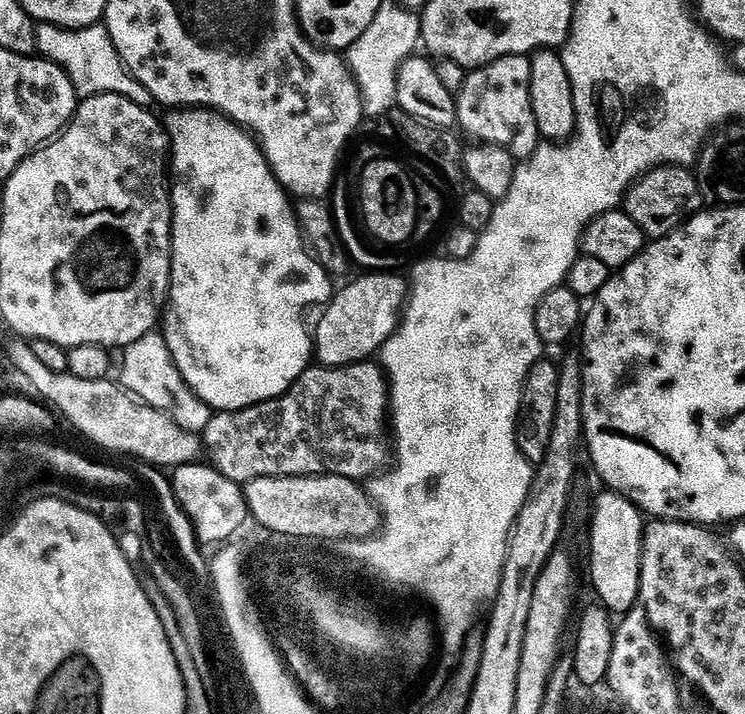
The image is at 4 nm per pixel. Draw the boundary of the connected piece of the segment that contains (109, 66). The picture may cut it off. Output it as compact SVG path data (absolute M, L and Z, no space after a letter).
M102 24L86 28L62 29L49 25L38 34L38 52L43 59L55 62L71 80L79 97L92 97L100 93L114 93L130 98L136 105L149 107L151 94L132 76L114 48L108 29Z

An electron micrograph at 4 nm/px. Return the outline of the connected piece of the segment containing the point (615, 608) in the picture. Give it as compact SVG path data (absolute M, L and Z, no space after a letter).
M604 490L597 498L592 512L592 565L588 572L592 575L595 599L613 614L630 611L640 593L645 527L645 513L622 494Z

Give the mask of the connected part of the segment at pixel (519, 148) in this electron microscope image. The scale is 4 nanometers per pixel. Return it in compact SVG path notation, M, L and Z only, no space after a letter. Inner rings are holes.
M507 56L506 58L498 58L494 62L484 64L480 68L473 68L465 75L464 85L460 92L455 93L456 98L456 122L459 131L469 136L469 141L479 142L481 144L493 144L499 148L505 148L511 156L515 156L517 161L523 162L532 156L538 145L542 142L540 131L538 130L538 122L534 122L534 106L530 102L530 59L528 56Z

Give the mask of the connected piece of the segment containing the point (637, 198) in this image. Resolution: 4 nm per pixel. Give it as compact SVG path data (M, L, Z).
M665 166L645 172L628 189L622 210L630 218L634 218L634 222L638 222L649 241L662 240L701 211L700 199L702 200L700 181L695 171L684 166Z

